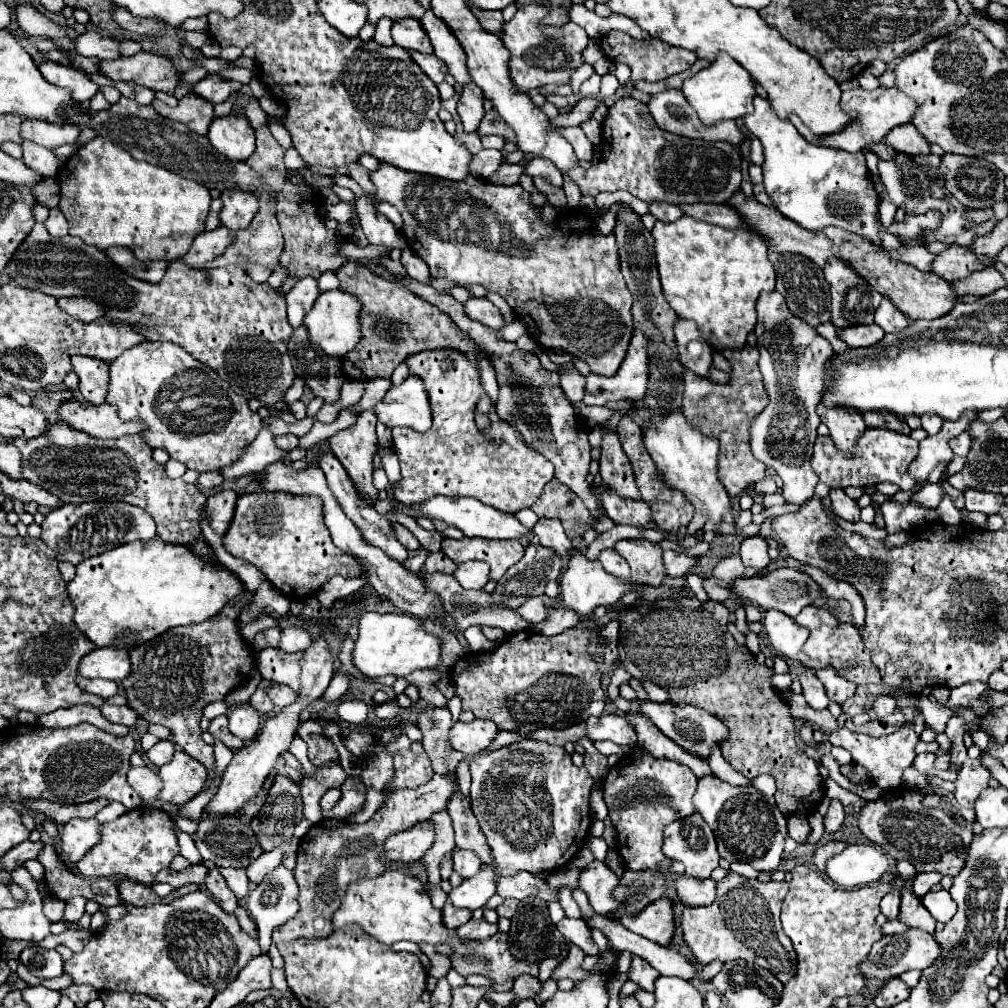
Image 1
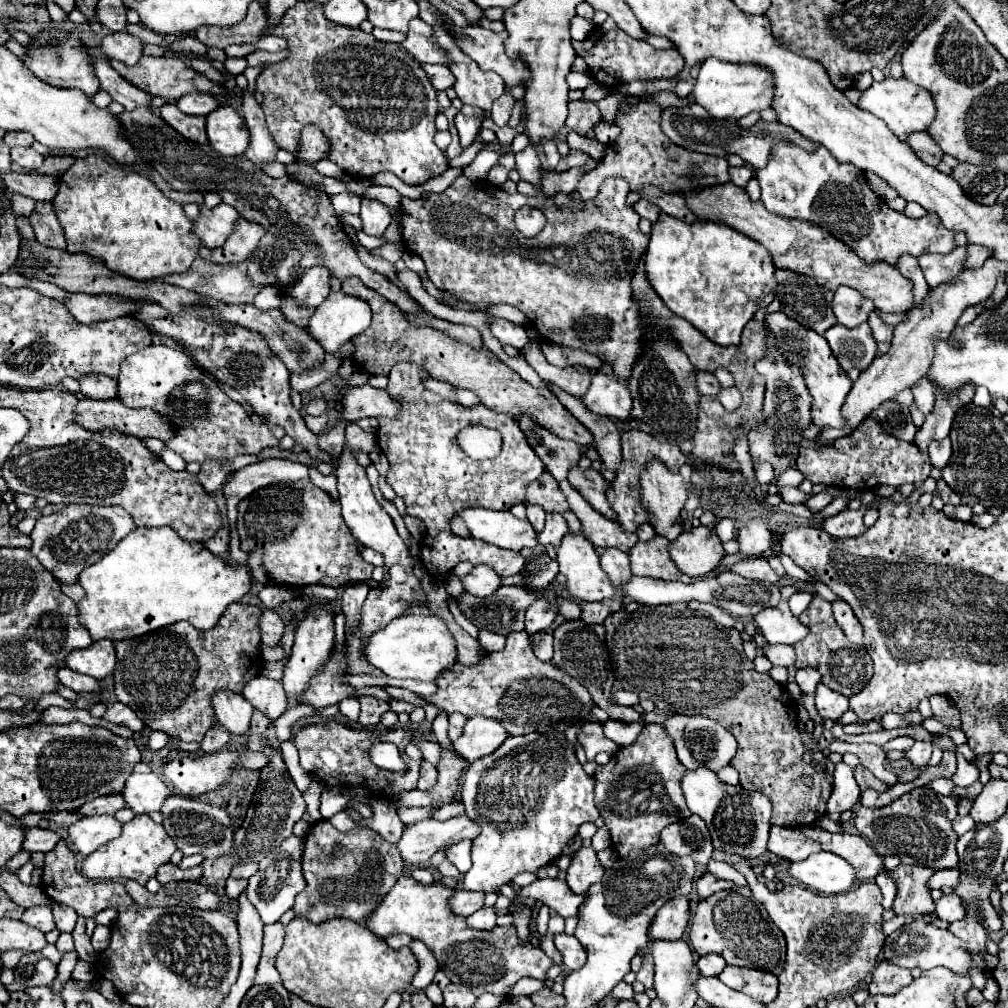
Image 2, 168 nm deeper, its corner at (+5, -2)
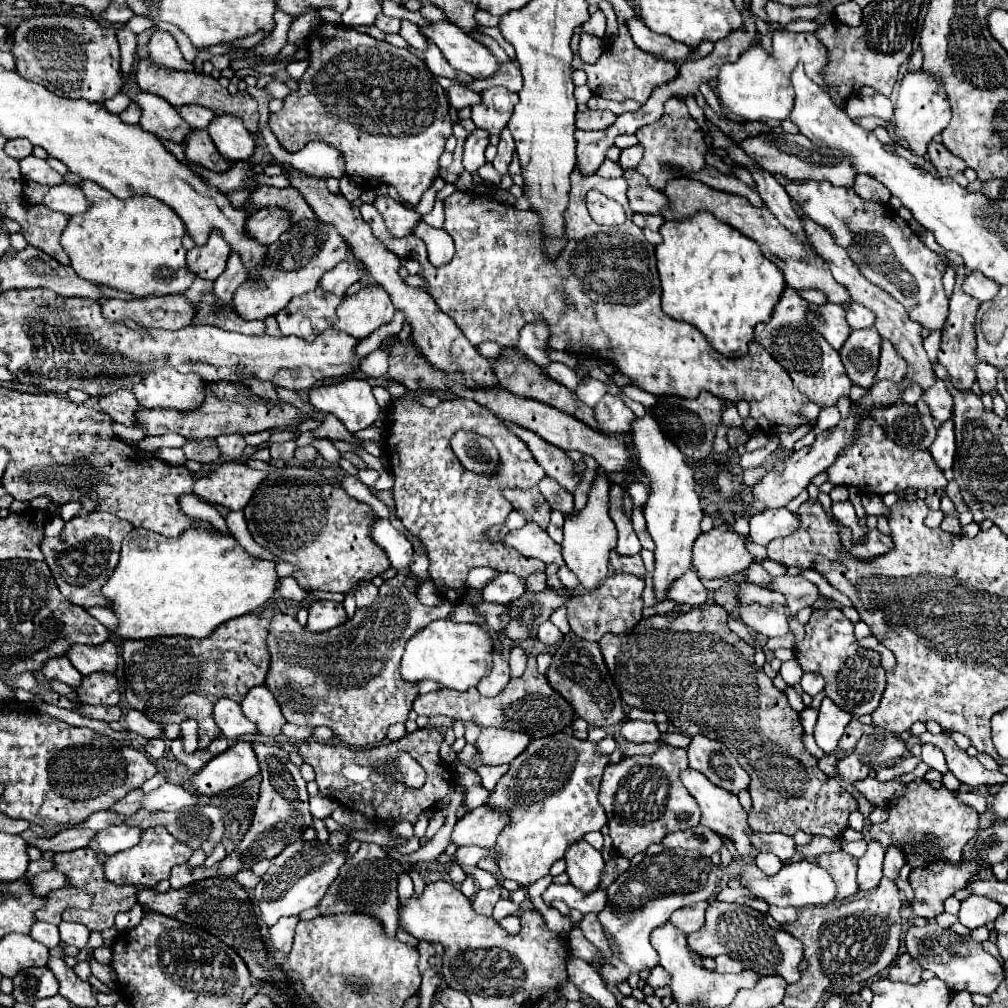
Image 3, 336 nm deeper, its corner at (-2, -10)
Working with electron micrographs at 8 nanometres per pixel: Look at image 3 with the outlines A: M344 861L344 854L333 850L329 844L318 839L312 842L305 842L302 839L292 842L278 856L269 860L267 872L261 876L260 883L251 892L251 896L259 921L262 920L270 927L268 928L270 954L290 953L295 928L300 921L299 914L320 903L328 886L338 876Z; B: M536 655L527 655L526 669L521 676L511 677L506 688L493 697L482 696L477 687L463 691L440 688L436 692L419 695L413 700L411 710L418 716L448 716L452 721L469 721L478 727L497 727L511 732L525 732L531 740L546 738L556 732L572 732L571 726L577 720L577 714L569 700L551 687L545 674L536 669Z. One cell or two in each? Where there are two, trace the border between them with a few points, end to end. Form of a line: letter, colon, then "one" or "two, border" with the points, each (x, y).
A: two, border (297, 916), (282, 917), (269, 926)
B: one

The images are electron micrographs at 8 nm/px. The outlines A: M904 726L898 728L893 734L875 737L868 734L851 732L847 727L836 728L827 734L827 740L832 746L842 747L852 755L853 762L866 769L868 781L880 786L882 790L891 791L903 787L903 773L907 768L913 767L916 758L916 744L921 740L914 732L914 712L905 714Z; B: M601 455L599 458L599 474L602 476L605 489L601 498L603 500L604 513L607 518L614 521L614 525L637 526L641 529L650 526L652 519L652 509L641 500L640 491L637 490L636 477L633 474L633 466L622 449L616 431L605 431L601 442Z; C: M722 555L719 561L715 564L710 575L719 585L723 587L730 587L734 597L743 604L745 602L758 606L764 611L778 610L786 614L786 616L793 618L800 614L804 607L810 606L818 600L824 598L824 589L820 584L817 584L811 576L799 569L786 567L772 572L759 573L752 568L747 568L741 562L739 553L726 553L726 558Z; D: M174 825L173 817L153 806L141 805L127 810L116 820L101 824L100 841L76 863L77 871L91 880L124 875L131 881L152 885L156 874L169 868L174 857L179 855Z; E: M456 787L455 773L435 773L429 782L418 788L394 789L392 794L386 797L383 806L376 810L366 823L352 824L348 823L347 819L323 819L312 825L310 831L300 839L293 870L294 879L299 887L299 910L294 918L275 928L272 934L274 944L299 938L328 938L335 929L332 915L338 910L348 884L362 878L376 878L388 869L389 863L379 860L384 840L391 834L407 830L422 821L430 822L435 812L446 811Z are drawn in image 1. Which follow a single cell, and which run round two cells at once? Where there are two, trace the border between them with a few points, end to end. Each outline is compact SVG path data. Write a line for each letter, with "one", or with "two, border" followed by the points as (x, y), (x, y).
A: one
B: two, border (606, 488), (611, 489), (617, 495), (624, 498), (640, 500)
C: two, border (759, 574), (740, 577), (730, 587)
D: one
E: one

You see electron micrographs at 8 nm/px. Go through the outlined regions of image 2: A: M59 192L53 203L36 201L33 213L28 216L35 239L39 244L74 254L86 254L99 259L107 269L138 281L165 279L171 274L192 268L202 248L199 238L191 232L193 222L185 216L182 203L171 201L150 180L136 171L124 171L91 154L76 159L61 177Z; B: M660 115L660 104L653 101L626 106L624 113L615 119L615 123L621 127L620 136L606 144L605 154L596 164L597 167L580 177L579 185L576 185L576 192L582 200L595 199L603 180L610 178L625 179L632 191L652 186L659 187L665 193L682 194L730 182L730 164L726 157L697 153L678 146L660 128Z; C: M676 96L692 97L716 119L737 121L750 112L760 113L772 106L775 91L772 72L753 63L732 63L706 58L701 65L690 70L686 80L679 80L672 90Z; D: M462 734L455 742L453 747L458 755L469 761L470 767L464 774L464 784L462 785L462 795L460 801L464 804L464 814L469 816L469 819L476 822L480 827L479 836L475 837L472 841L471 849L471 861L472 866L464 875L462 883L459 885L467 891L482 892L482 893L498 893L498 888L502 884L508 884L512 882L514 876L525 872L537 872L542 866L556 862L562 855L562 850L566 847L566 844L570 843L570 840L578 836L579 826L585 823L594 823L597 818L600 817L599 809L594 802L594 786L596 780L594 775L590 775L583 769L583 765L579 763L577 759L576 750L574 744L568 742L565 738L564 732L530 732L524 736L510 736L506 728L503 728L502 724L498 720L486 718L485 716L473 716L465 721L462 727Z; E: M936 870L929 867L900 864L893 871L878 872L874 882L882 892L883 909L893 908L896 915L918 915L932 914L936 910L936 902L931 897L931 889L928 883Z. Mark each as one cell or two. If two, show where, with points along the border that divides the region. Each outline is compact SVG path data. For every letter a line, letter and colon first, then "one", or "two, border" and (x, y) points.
A: two, border (53, 203), (53, 209), (65, 240), (66, 250)
B: one
C: two, border (699, 66), (694, 84), (691, 87), (691, 95)
D: two, border (509, 737), (489, 754), (483, 755), (471, 763)
E: two, border (889, 872), (889, 875), (896, 883), (892, 907)

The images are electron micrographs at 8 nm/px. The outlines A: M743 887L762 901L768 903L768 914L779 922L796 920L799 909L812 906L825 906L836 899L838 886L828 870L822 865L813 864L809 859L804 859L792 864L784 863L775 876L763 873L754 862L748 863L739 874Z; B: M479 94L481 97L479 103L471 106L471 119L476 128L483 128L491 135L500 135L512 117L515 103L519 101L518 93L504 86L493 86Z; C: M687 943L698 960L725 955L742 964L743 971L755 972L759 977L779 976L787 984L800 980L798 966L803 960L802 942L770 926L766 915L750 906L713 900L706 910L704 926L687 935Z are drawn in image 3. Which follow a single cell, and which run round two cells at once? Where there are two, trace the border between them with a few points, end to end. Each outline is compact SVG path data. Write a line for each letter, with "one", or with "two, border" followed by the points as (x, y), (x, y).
A: two, border (769, 905), (771, 903), (779, 906), (792, 905), (798, 909)
B: one
C: one

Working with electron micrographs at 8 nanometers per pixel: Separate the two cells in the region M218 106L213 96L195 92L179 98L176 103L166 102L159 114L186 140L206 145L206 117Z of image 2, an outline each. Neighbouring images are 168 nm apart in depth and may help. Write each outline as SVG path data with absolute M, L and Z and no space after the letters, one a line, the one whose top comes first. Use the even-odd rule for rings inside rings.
M191 93L179 98L176 106L180 112L184 112L188 116L206 116L220 106L217 99L209 94Z
M168 102L160 108L159 114L163 120L166 120L167 124L170 124L186 140L203 145L208 143L208 137L206 136L206 116L188 116L184 112L180 112L176 103Z

